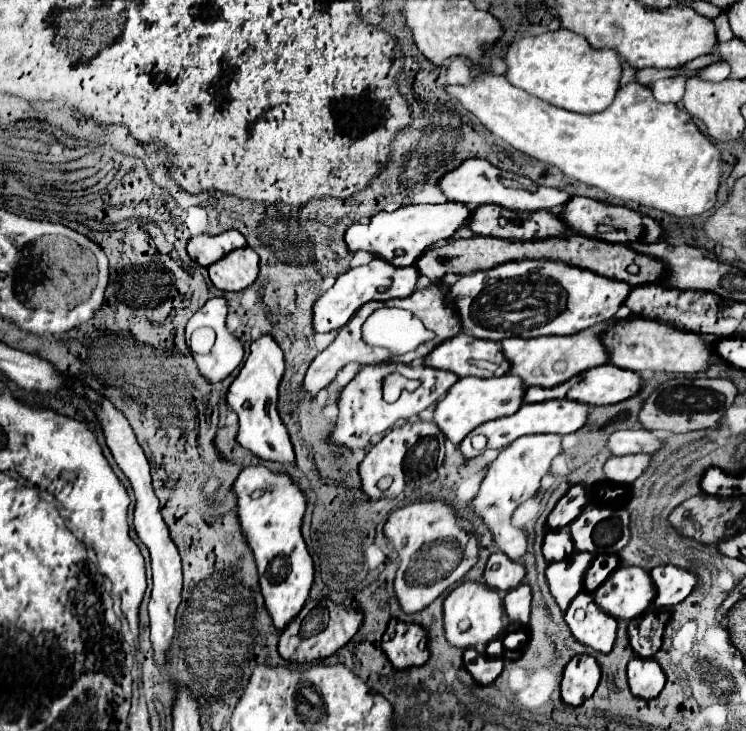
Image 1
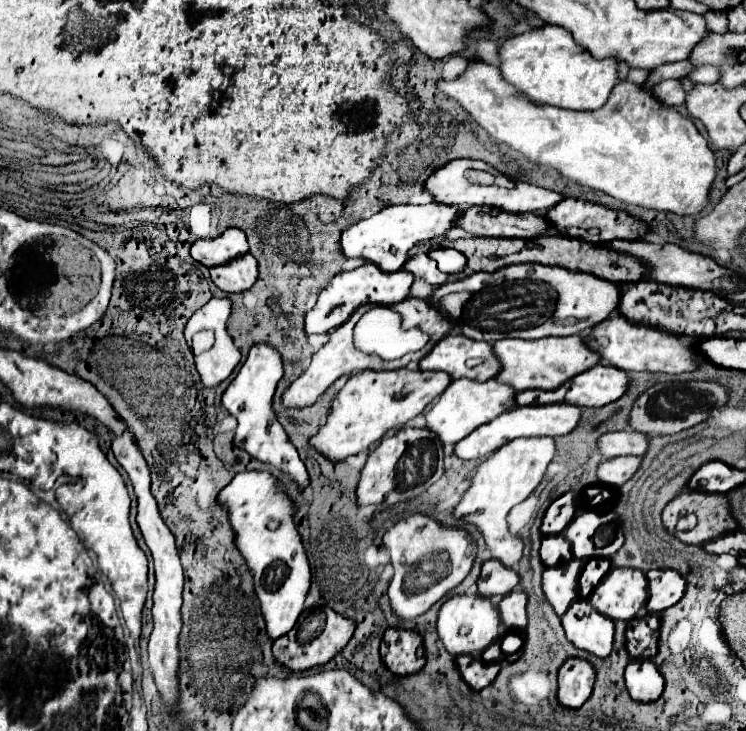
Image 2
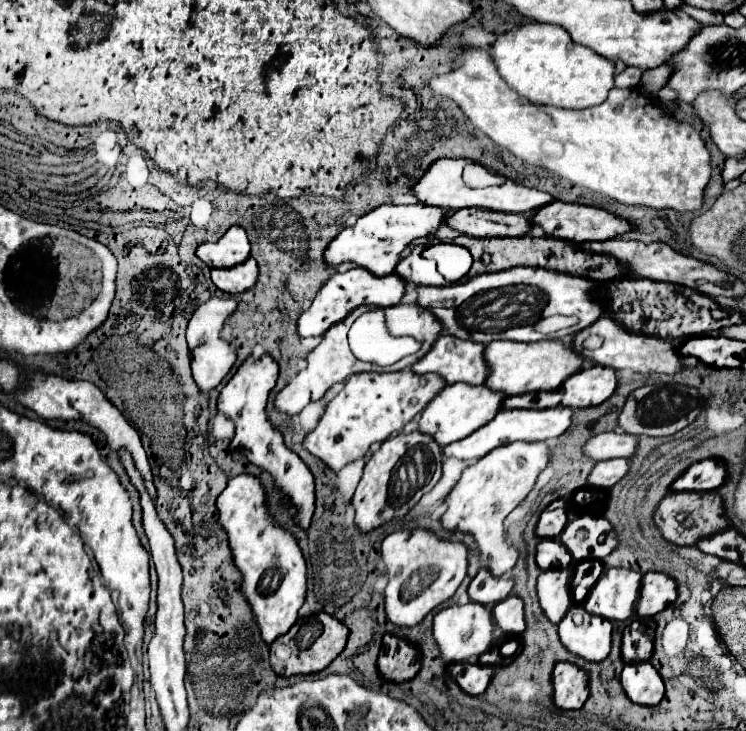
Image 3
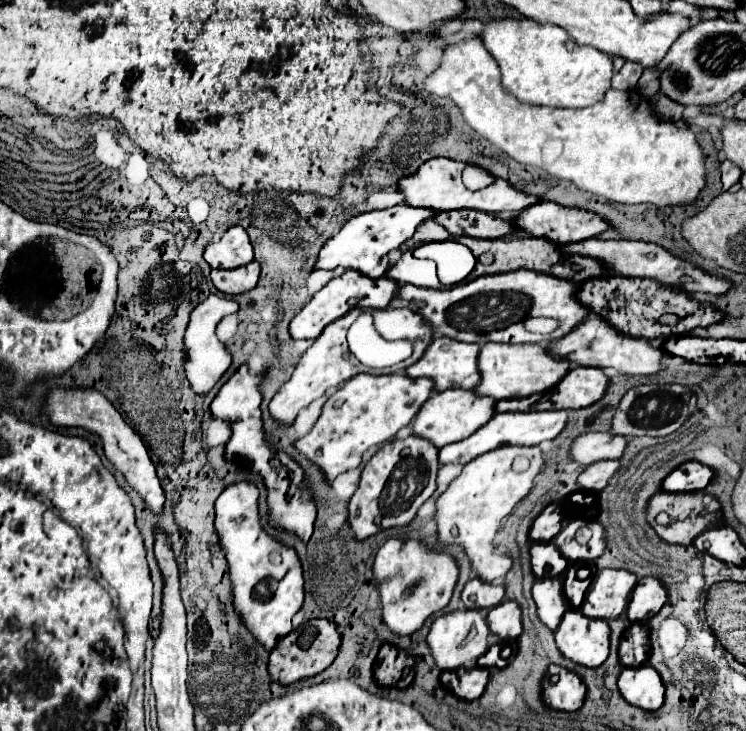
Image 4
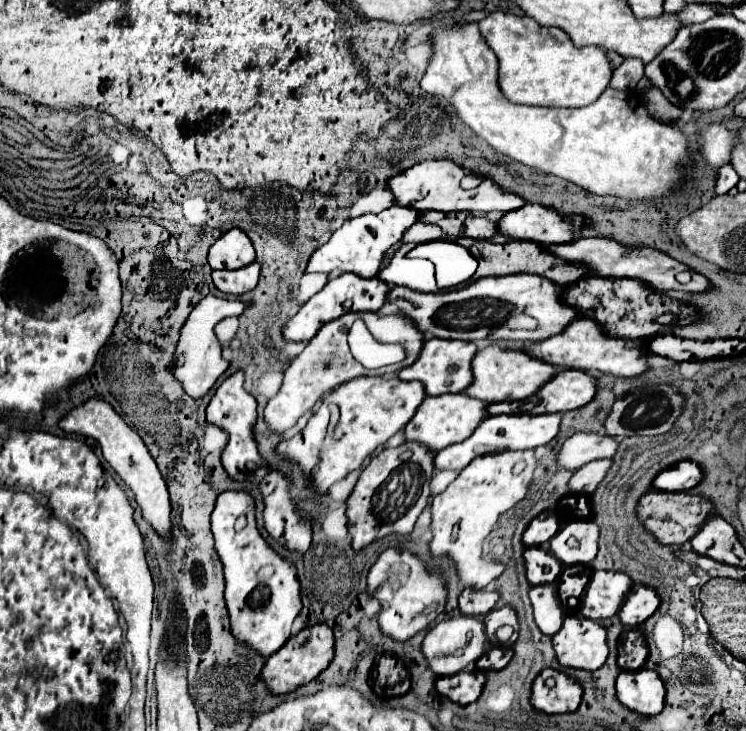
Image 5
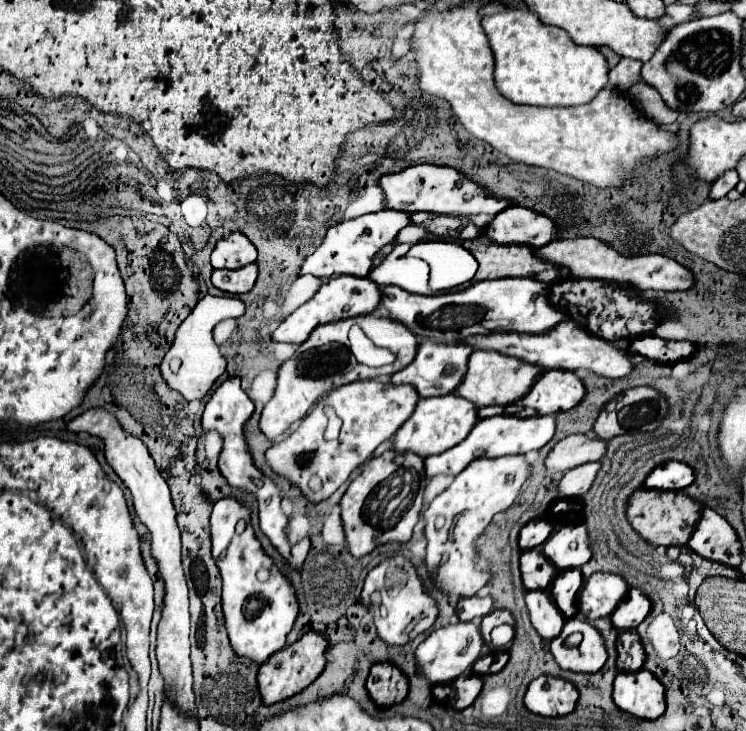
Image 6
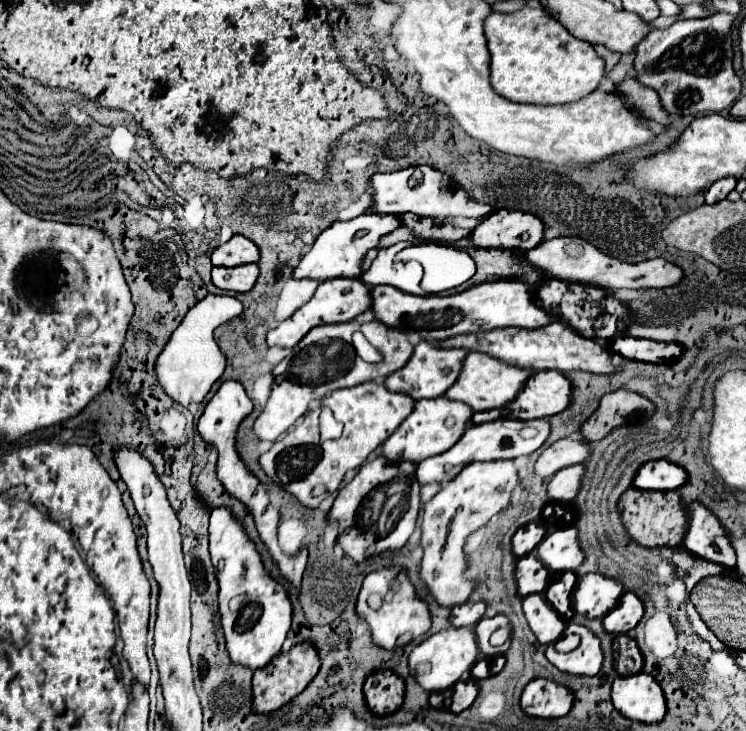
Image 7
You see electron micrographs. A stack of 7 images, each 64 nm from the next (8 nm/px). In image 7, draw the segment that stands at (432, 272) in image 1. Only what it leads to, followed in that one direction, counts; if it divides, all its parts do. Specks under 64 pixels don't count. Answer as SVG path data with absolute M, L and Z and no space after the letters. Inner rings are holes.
M398 242L386 250L378 250L376 260L370 268L366 268L360 276L364 284L378 286L378 284L390 284L402 292L408 294L424 294L424 290L418 286L422 268L416 262L408 264L394 264L394 254L398 254L402 248L412 246L414 242Z

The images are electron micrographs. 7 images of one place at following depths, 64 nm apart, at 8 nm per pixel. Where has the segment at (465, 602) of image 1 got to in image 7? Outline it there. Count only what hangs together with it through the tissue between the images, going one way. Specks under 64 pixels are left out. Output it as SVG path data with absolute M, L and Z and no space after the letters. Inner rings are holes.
M446 628L438 634L432 634L428 640L420 642L408 656L408 668L410 676L416 678L418 686L432 694L432 692L442 692L448 690L452 684L462 680L462 676L474 666L478 656L478 646L476 646L476 636L474 630L468 628Z

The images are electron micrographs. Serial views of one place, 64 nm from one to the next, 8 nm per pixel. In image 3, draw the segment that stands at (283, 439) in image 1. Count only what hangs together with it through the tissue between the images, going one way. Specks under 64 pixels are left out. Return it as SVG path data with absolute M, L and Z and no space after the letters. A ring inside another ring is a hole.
M268 354L262 356L258 362L254 358L248 358L242 362L242 366L236 370L236 374L222 388L216 408L218 408L218 412L222 412L236 424L236 434L230 442L230 448L244 452L248 456L248 462L260 466L262 470L266 470L272 476L274 488L280 494L286 494L290 498L290 506L296 510L294 524L300 526L302 530L308 530L314 510L316 510L312 472L294 452L290 452L284 446L280 432L272 424L268 424L266 410L264 410L268 394L276 384L276 378L278 378L278 364Z

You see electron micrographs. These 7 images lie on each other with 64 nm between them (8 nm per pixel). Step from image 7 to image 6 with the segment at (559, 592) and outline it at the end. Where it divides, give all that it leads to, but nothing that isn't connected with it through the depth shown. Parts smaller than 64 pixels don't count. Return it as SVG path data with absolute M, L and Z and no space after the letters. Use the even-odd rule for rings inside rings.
M572 568L572 570L560 570L556 576L554 576L554 582L552 582L552 596L556 600L556 604L560 606L560 610L566 614L566 616L572 616L574 614L574 598L576 598L576 592L582 584L582 572L578 568Z

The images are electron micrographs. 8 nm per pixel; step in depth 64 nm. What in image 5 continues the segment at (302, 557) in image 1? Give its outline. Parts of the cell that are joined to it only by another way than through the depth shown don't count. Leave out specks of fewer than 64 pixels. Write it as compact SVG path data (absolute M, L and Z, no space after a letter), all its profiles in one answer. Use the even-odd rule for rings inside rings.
M224 492L218 496L216 508L212 512L212 534L214 534L214 548L224 564L224 578L226 578L224 598L230 614L232 636L236 636L240 644L250 646L252 650L268 658L286 644L286 640L290 638L292 622L302 608L296 570L292 564L282 560L256 530L254 500L246 492ZM238 516L248 518L246 528L240 532L234 530L234 520ZM262 566L274 568L274 574L266 582L258 580L258 570Z

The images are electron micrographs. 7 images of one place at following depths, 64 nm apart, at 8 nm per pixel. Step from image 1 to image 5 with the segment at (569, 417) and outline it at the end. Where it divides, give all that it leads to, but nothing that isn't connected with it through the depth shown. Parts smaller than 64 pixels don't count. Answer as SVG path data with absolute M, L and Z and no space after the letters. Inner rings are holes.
M502 414L502 416L488 416L480 422L476 432L466 438L460 444L448 446L440 450L434 456L434 468L436 470L454 470L460 472L464 466L468 466L474 458L484 454L498 454L504 450L532 450L538 446L548 444L556 434L560 426L560 414L540 414L540 416L528 416L528 414Z

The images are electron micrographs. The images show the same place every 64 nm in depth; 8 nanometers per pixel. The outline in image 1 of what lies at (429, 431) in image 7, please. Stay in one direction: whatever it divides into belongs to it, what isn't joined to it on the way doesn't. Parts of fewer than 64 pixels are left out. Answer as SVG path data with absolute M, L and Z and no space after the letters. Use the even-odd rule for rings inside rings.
M500 376L500 378L460 378L448 394L436 404L434 424L444 432L446 440L460 444L476 426L514 414L522 406L522 396L526 388L516 376Z

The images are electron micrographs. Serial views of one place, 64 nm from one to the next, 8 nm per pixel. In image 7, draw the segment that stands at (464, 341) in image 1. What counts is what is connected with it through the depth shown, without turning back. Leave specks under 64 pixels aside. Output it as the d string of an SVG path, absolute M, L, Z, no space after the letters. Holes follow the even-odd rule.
M420 342L414 348L412 358L408 360L408 364L396 372L392 372L386 380L384 386L392 392L402 392L408 394L414 400L422 400L422 398L438 398L442 396L458 378L460 368L462 368L462 360L466 356L466 350L442 350L432 346L430 342Z

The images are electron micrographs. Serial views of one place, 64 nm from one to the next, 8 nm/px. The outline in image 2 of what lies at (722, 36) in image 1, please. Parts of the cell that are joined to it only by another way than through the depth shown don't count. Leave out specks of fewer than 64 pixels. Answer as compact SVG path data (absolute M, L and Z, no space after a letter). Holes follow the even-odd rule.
M706 12L702 16L704 16L704 20L712 32L726 32L728 30L726 12Z

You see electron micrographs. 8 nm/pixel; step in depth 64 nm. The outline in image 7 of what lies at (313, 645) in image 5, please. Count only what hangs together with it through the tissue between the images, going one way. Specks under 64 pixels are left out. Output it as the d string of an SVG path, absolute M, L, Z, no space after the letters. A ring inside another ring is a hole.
M296 644L290 648L290 652L276 656L268 666L254 672L254 678L252 678L252 712L268 714L268 712L280 710L282 706L286 706L294 696L298 696L310 684L310 680L316 676L318 668L320 668L320 660L318 660L314 646L310 646L310 644Z

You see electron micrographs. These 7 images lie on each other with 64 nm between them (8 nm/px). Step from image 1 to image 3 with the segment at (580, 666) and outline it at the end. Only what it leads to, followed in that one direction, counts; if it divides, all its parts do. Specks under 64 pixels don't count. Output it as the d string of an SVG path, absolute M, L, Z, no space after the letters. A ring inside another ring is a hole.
M558 662L554 664L552 672L552 702L556 708L562 710L578 710L588 698L588 676L580 668L568 664L568 662Z

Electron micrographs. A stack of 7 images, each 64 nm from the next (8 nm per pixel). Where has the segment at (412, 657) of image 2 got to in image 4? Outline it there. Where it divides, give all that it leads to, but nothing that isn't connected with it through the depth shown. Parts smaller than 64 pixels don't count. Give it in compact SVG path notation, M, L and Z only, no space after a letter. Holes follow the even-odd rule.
M384 644L380 648L376 664L374 664L376 684L404 690L412 684L412 678L414 678L412 656L408 656L406 652L398 650L390 644Z

